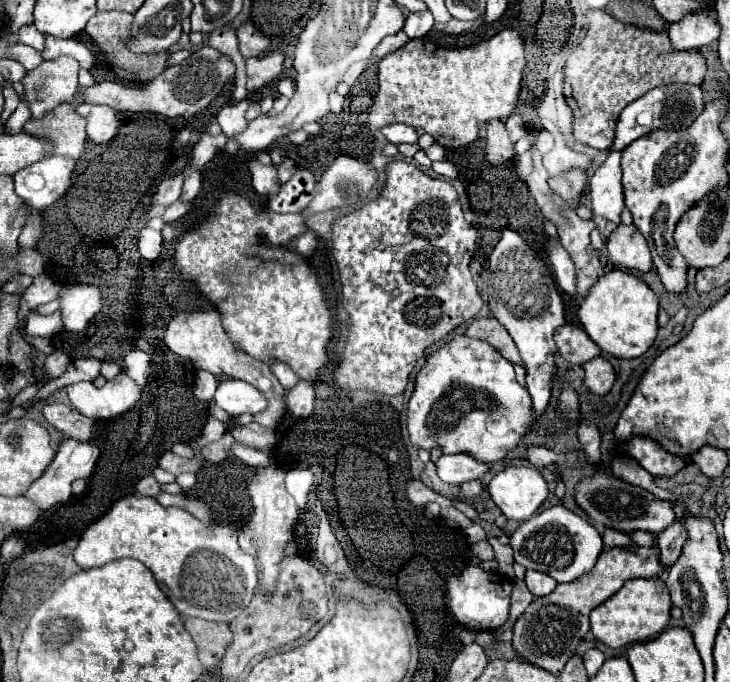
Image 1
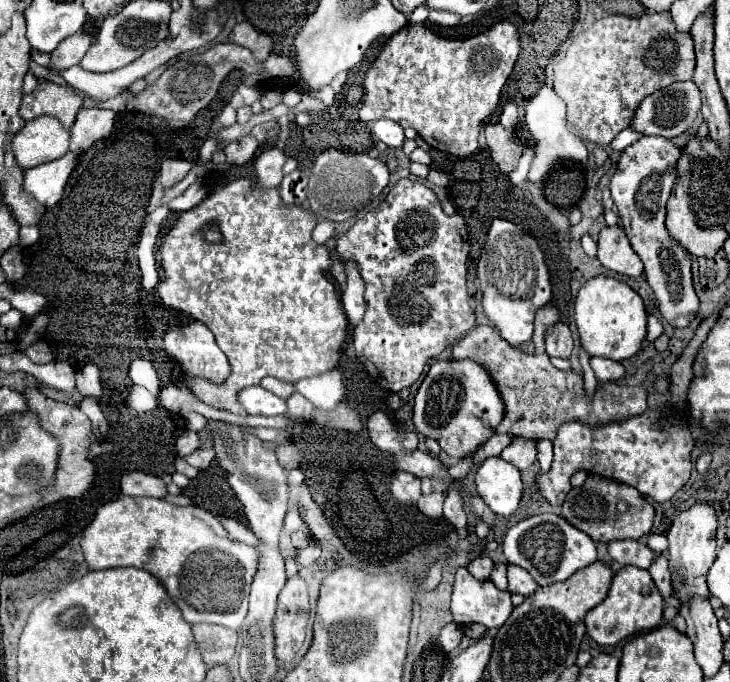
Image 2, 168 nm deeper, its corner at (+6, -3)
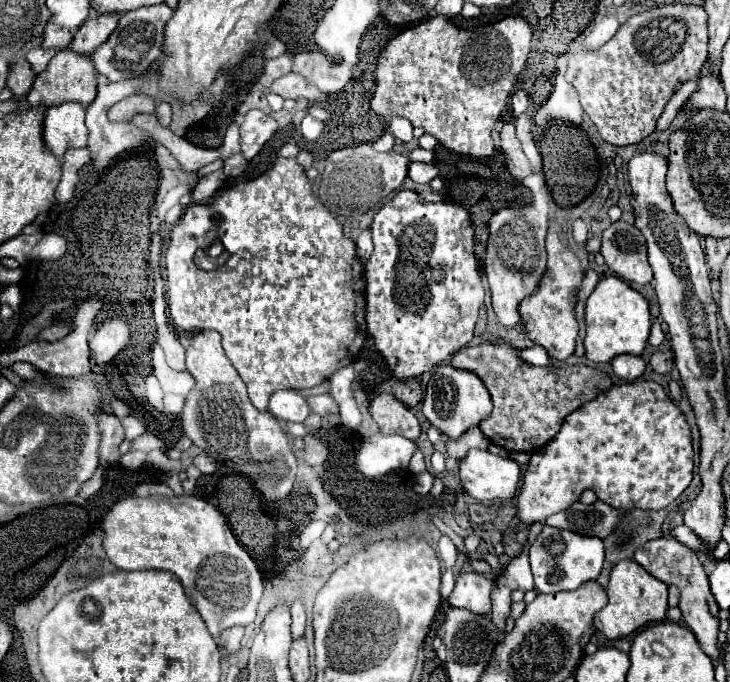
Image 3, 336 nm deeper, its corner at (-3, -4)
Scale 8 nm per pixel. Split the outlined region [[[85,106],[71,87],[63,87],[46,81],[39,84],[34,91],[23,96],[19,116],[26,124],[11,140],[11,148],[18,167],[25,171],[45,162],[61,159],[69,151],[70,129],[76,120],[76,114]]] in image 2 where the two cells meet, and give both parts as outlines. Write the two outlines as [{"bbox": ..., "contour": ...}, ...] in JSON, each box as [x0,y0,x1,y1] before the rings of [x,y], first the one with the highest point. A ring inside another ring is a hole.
[{"bbox":[19,81,85,131],"contour":[[[46,81],[23,96],[19,116],[26,122],[31,122],[39,116],[54,116],[66,131],[70,131],[76,114],[83,106],[85,102],[73,92],[73,88]]]},{"bbox":[11,116,70,171],"contour":[[[39,116],[16,133],[11,148],[18,167],[25,171],[61,159],[69,151],[70,132],[54,116]]]}]

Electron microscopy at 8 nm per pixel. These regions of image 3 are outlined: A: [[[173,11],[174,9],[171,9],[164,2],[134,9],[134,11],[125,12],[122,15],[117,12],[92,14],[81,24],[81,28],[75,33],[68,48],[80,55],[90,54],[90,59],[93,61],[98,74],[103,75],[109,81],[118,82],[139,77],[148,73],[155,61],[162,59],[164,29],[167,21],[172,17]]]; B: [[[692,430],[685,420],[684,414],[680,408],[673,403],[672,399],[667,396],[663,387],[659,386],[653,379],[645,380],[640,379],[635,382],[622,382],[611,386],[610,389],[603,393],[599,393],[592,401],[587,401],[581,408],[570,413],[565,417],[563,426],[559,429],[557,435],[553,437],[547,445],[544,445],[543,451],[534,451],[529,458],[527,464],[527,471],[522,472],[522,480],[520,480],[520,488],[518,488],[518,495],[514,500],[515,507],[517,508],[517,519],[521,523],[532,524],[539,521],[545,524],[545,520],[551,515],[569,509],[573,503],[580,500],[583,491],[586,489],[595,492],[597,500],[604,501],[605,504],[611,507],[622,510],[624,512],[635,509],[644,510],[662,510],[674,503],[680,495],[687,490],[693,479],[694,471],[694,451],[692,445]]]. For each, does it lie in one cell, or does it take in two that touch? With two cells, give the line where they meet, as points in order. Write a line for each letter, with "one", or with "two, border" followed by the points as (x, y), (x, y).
A: two, border (121, 15), (107, 38), (90, 54)
B: one

